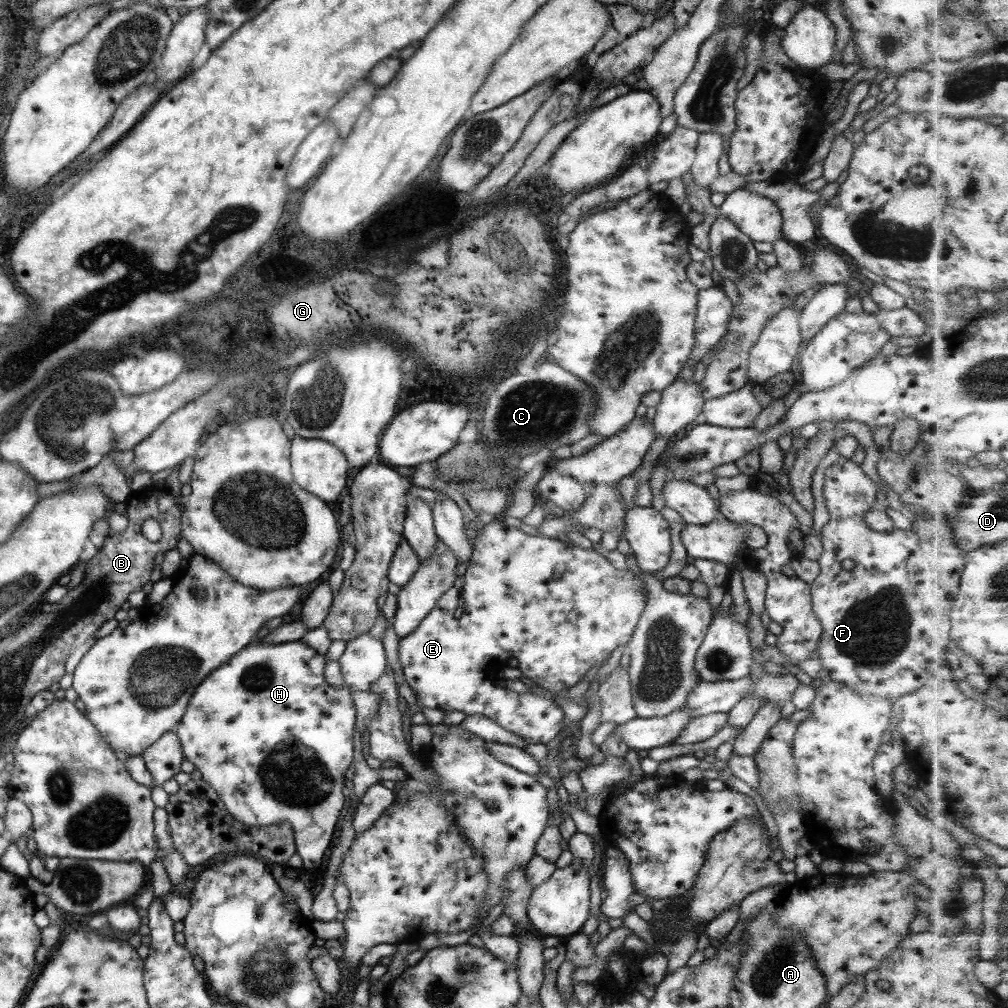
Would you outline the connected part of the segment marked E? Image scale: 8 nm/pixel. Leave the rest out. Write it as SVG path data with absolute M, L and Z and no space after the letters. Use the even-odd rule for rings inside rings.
M500 518L483 525L481 534L476 536L467 564L464 570L465 572L463 571L462 573L464 580L462 591L460 592L454 587L449 588L447 592L444 592L439 597L439 600L437 600L435 606L426 614L425 618L419 622L419 626L398 640L398 661L401 665L401 672L407 682L407 686L414 692L415 698L421 706L437 708L437 710L441 711L459 710L459 712L463 712L465 715L483 714L483 716L487 716L487 718L493 720L501 728L508 730L511 734L515 734L515 736L523 738L527 745L545 745L555 734L559 734L561 730L564 714L560 706L551 695L536 695L533 693L518 694L507 689L505 686L500 686L496 683L496 679L499 678L498 669L505 665L509 659L516 658L518 660L517 668L522 672L522 676L530 678L538 686L551 691L564 690L575 686L584 678L583 675L585 672L591 670L593 666L597 666L600 662L603 662L615 650L615 647L627 643L631 638L632 632L639 621L639 616L648 599L644 584L637 574L628 570L615 569L609 560L592 549L583 549L571 543L545 538L541 535L527 535L519 531L516 527L506 526ZM459 597L464 600L464 609L460 618L455 620L453 618L453 612L455 612L455 608L459 604Z

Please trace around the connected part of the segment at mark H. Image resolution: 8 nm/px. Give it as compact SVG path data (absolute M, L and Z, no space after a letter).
M300 640L276 645L250 642L239 652L229 657L227 662L223 662L215 670L211 670L202 681L199 681L199 684L193 689L193 694L189 697L180 722L173 730L177 735L183 758L195 766L194 769L201 774L200 779L217 793L219 800L225 804L227 812L237 822L247 824L247 826L269 826L269 824L277 824L277 822L289 823L291 830L293 830L296 854L303 861L301 868L305 870L317 869L321 865L323 856L325 856L325 850L333 847L332 836L337 829L337 818L339 818L343 800L345 800L343 792L341 792L345 783L343 774L349 768L353 756L351 730L353 730L353 724L356 722L356 710L350 692L345 686L333 688L325 682L325 663L324 655L303 644Z

